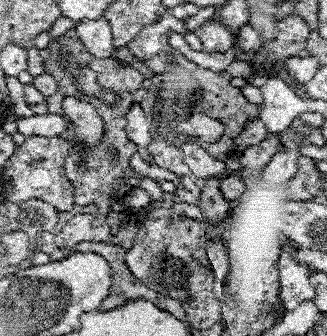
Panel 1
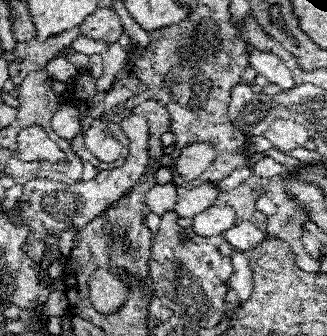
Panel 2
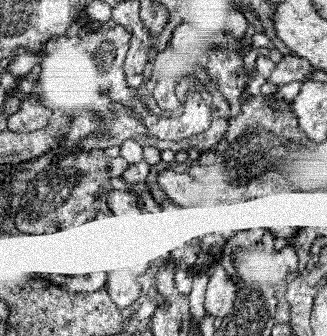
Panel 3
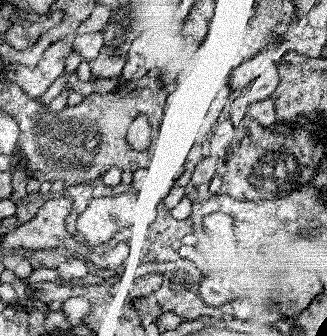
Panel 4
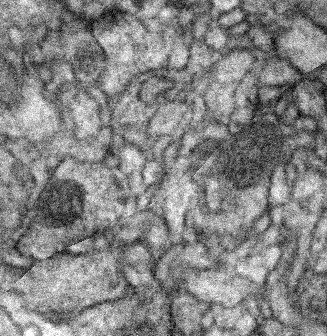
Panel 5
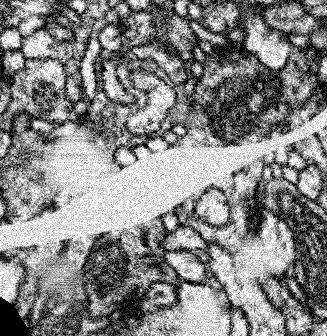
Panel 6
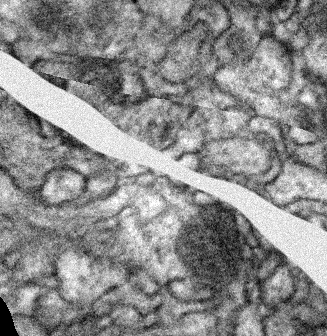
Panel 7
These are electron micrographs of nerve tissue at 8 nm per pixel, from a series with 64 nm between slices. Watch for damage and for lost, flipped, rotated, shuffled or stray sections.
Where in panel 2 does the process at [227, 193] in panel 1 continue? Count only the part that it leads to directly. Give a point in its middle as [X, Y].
[215, 219]

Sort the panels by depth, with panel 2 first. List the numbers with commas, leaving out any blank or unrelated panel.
2, 3, 6, 4, 7, 5, 1

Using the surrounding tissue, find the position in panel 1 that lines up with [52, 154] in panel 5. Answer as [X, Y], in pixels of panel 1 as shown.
[119, 272]

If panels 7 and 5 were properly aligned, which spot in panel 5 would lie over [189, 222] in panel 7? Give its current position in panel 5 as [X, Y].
[224, 165]

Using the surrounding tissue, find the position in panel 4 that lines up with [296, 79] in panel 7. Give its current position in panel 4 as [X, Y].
[85, 328]

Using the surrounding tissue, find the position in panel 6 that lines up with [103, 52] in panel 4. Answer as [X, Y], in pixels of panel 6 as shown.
[295, 195]

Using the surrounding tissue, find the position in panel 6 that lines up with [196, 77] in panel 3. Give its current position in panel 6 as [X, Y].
[141, 67]

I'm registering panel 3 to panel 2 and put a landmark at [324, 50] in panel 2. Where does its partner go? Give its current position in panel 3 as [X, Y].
[314, 304]

